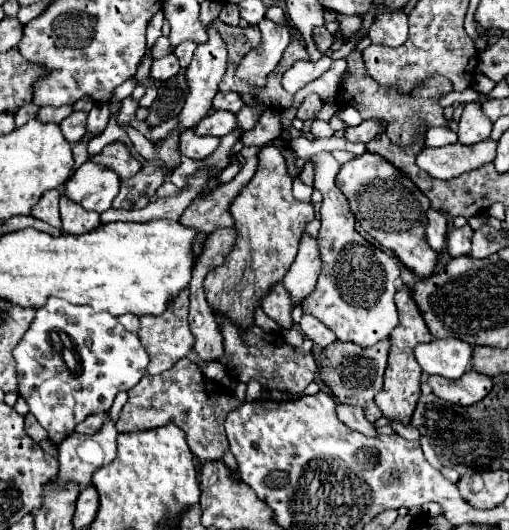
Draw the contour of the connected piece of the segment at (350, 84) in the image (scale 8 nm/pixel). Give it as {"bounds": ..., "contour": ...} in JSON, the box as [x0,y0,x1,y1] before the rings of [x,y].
{"bounds":[341,48,453,146],"contour":[[[353,48],[351,54],[347,56],[347,72],[349,72],[349,78],[341,86],[343,100],[347,104],[351,104],[353,108],[357,108],[359,114],[363,116],[363,120],[371,120],[371,118],[385,120],[389,126],[389,140],[391,142],[397,142],[403,146],[411,144],[411,140],[419,134],[421,122],[425,122],[427,126],[447,126],[447,120],[443,116],[443,108],[439,106],[439,98],[453,90],[451,82],[447,78],[441,78],[441,76],[427,78],[421,86],[417,86],[417,90],[413,90],[409,94],[401,94],[399,90],[381,86],[381,84],[373,82],[373,78],[369,78],[369,74],[365,70],[365,62],[361,58],[361,52],[357,48]]]}

